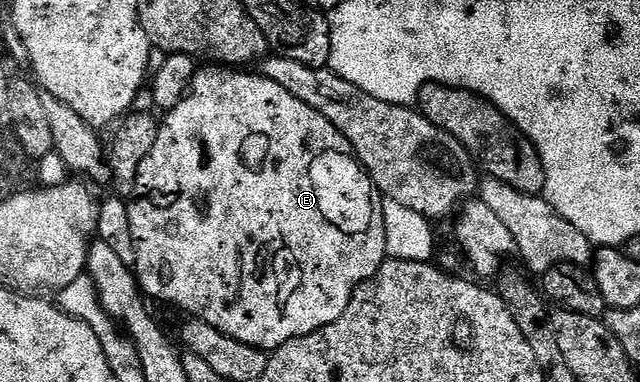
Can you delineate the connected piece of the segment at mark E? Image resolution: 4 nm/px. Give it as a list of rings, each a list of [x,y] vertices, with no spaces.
[[[208,64],[197,69],[187,94],[173,110],[163,115],[158,140],[154,140],[150,156],[142,160],[131,199],[133,202],[128,206],[128,230],[136,241],[136,280],[149,299],[169,302],[185,310],[185,315],[201,318],[206,324],[218,328],[218,332],[234,340],[242,340],[242,344],[271,352],[290,340],[318,332],[326,328],[326,324],[334,324],[334,320],[344,315],[354,291],[374,277],[380,265],[386,261],[386,224],[384,204],[372,177],[360,165],[355,154],[338,150],[338,146],[348,143],[342,132],[338,132],[338,128],[330,128],[330,120],[322,120],[322,112],[286,92],[282,84],[276,84],[259,72],[248,73],[252,72],[223,64]]]

